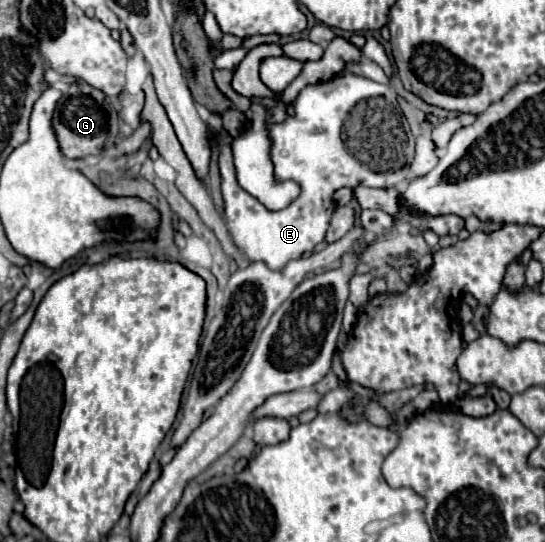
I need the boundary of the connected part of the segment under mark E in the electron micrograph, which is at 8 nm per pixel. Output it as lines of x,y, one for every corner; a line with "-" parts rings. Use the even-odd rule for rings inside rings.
341,73
325,83
315,83
305,87
295,103
293,103
293,115
287,115
281,123
269,123
269,139
271,149
269,157
273,159
275,175
279,181
293,179
301,193
289,207
281,211
269,211
261,201
253,199
243,187
239,187
233,167
233,153
231,143
233,137
223,131
217,135
217,147
219,147
219,173
221,173
221,193
223,193
223,219
227,223
229,235
233,243
247,255
249,261
263,261
269,269
281,269
287,261
299,259
303,253
313,251
323,239
325,231
329,229
332,212
335,208
333,194
343,187
397,187
404,191
409,184
409,165
413,157
413,147
409,147
409,139
403,127
403,113
397,103
397,95
391,85
377,83
373,79
355,75
355,73
-
323,127
325,133
319,135
319,141
315,141
315,129

